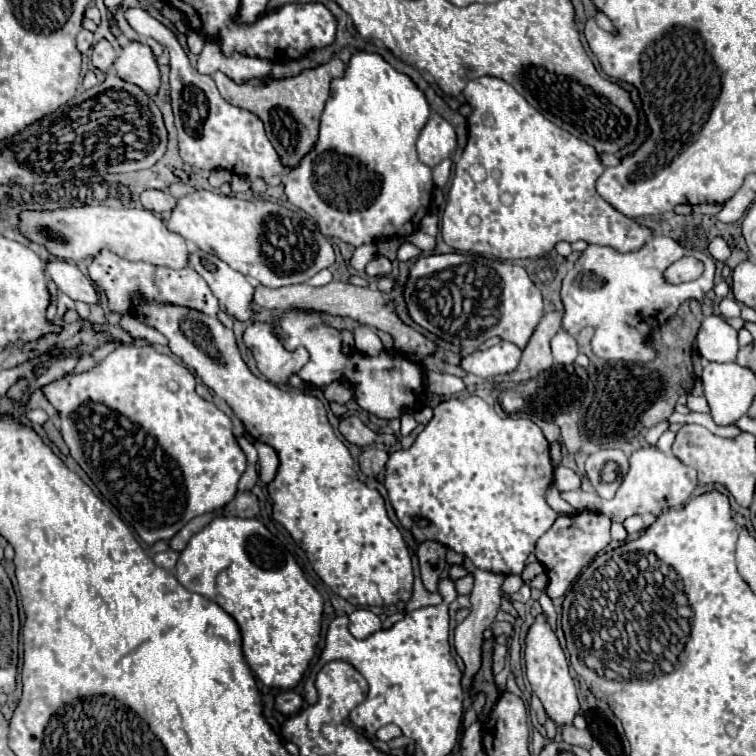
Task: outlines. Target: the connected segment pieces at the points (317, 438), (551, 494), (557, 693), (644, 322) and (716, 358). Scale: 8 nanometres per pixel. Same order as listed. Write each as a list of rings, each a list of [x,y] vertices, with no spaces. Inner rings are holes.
[[[132,296],[130,312],[134,318],[156,328],[170,340],[172,354],[176,354],[186,364],[186,368],[194,368],[196,376],[230,404],[234,414],[244,422],[250,436],[276,448],[280,456],[280,468],[276,478],[268,484],[268,492],[274,500],[272,516],[306,552],[314,572],[324,580],[324,584],[328,584],[338,596],[346,598],[354,606],[390,606],[396,602],[408,602],[412,596],[414,572],[406,542],[400,530],[390,522],[384,498],[378,494],[378,490],[370,490],[356,478],[352,468],[354,460],[328,424],[324,404],[310,392],[288,392],[270,380],[256,378],[236,348],[234,332],[226,328],[216,316],[206,316],[204,312],[194,312],[192,308],[182,308],[178,304],[146,300],[144,296]]]
[[[550,486],[550,490],[548,490],[548,504],[550,504],[558,514],[564,514],[564,516],[572,516],[574,512],[578,512],[576,508],[572,508],[572,506],[560,496],[560,492],[558,492],[556,486]]]
[[[538,614],[534,618],[534,624],[528,628],[526,634],[526,650],[524,650],[524,660],[526,660],[526,674],[528,674],[528,682],[534,690],[534,694],[540,698],[540,702],[544,704],[546,714],[558,724],[570,724],[578,712],[578,698],[576,698],[576,686],[574,680],[570,676],[570,668],[568,668],[568,660],[556,632],[552,630],[552,626],[548,624],[548,618],[544,614]]]
[[[654,236],[634,252],[618,252],[614,248],[590,244],[576,264],[568,270],[562,282],[562,304],[564,320],[562,326],[576,336],[584,326],[594,328],[592,350],[602,360],[626,360],[626,362],[650,362],[656,352],[646,344],[646,336],[660,324],[660,314],[664,322],[672,318],[678,306],[690,298],[702,300],[706,292],[714,288],[716,264],[714,258],[698,250],[688,250],[668,236]],[[682,256],[694,256],[704,262],[704,272],[700,278],[682,284],[670,284],[664,272]]]
[[[720,314],[702,320],[698,336],[698,352],[710,362],[732,362],[738,354],[738,332]]]

